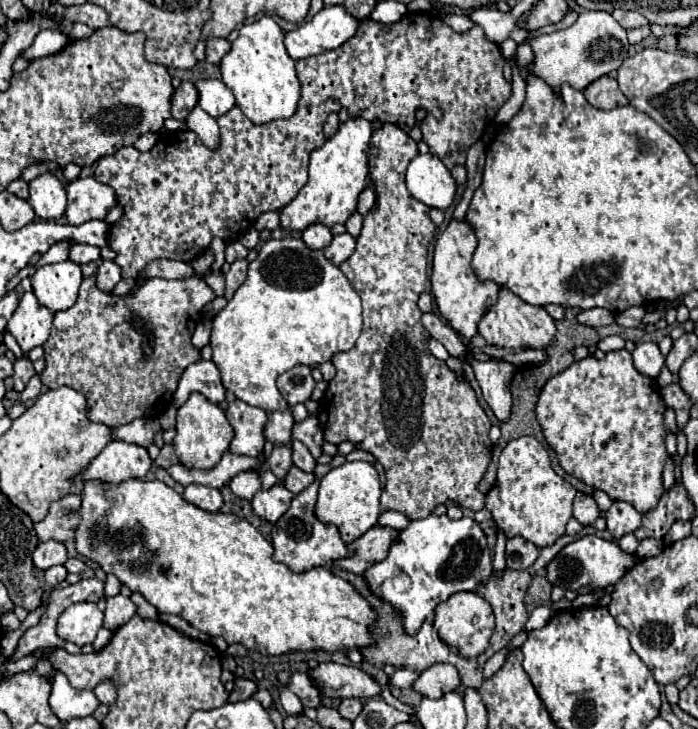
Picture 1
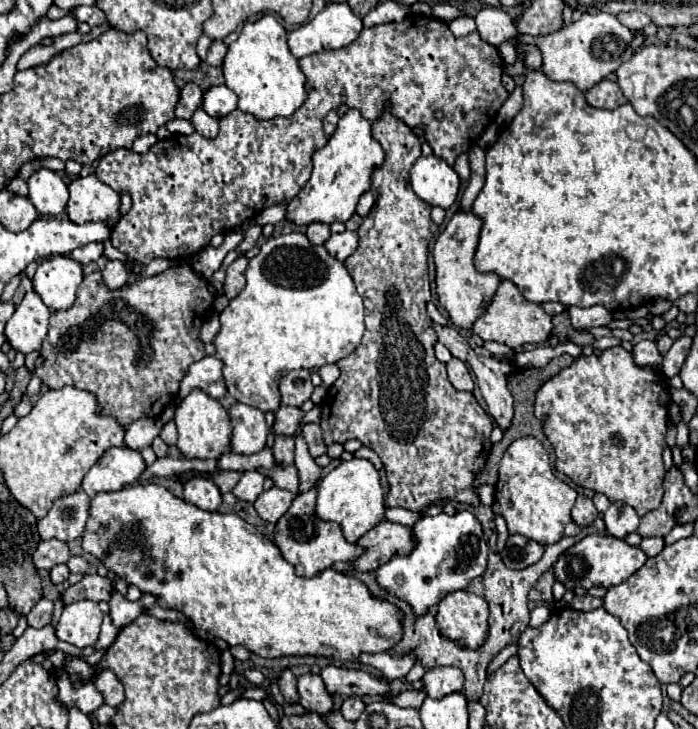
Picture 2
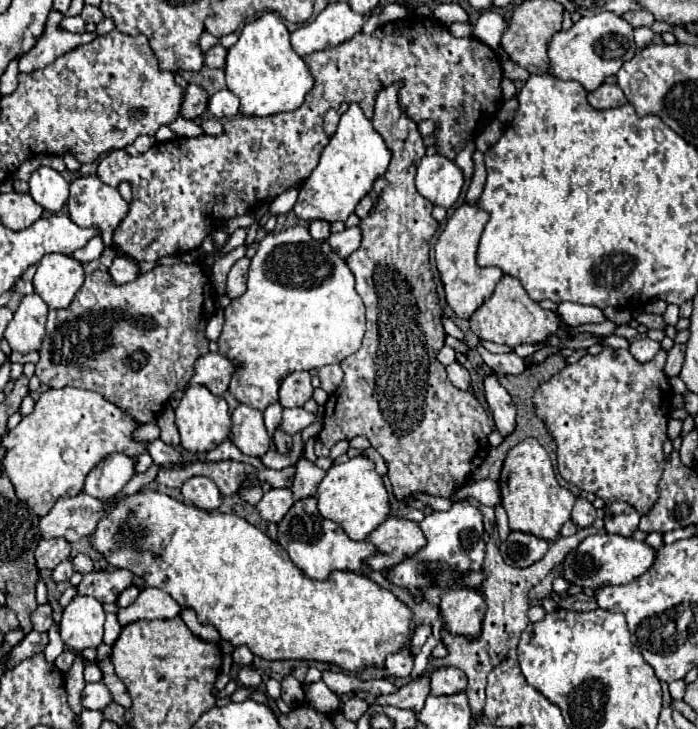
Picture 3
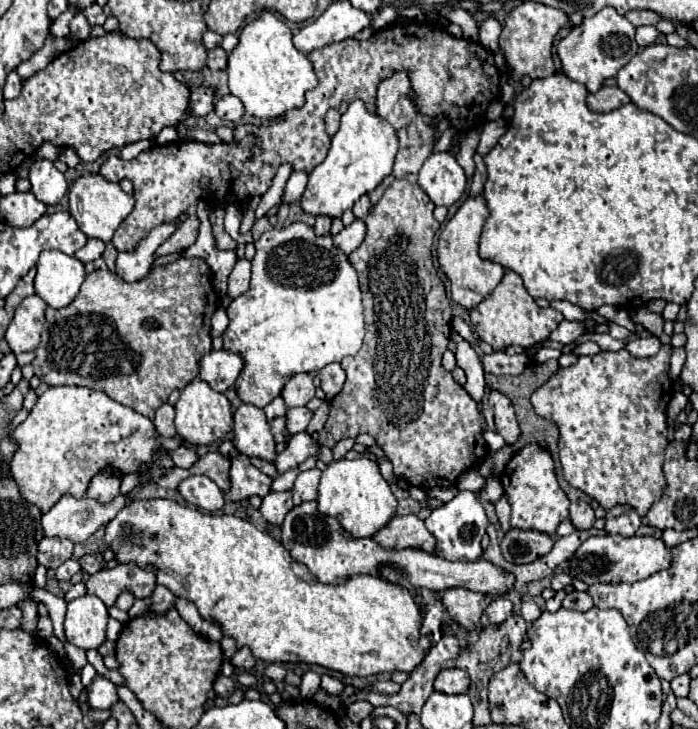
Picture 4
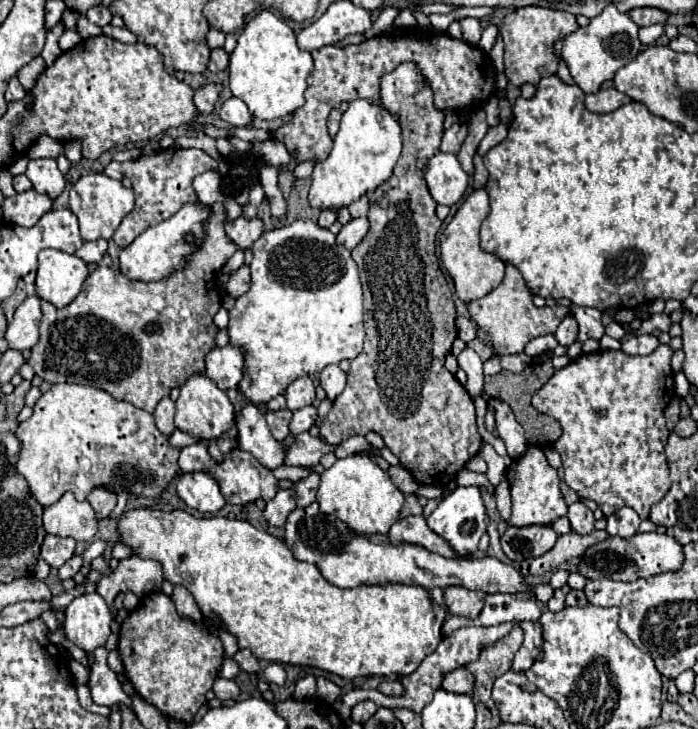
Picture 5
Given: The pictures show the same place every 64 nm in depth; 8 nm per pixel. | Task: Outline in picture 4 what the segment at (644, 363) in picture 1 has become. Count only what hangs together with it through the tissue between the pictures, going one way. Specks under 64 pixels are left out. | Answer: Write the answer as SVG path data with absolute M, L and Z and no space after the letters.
M656 336L650 338L636 338L626 344L626 350L636 358L650 358L660 350L660 340Z

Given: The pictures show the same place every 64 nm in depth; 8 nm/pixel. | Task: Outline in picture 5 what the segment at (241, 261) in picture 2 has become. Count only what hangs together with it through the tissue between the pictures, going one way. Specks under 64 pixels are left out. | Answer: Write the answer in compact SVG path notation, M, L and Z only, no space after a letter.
M242 264L234 274L230 274L226 282L226 290L232 298L240 298L244 292L248 292L248 288L250 288L250 268Z

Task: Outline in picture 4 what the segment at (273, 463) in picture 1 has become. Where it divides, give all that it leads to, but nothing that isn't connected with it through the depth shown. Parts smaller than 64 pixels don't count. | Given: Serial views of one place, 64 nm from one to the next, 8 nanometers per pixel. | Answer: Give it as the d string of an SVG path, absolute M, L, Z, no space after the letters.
M274 418L270 422L270 428L272 428L272 436L274 436L276 444L284 444L290 440L290 434L286 432L286 418Z

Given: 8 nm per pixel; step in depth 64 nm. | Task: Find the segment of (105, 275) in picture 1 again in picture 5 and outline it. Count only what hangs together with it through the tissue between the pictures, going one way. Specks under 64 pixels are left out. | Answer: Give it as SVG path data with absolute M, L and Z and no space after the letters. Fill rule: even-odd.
M200 202L182 206L174 216L148 228L130 246L126 246L120 252L120 272L130 280L144 280L144 282L166 278L170 272L182 268L186 258L196 252L196 248L192 244L204 240L204 228L208 226L208 218L210 218L210 210L208 210L208 206L204 206ZM188 232L194 234L192 244L184 242L184 236Z

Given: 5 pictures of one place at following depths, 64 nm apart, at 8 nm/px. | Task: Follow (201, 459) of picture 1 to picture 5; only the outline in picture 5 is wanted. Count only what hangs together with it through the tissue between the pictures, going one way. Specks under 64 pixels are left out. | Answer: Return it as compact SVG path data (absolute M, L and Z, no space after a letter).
M196 374L192 376L182 388L180 388L180 396L176 400L176 428L182 432L188 432L192 436L196 436L198 440L218 440L232 424L234 424L234 408L226 396L226 392L222 392L210 378Z

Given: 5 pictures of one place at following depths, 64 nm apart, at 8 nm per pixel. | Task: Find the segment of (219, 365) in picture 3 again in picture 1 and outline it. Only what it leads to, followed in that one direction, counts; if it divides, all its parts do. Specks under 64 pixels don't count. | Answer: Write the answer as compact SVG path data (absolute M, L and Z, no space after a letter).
M212 360L194 362L184 370L184 374L178 382L178 388L172 396L172 404L176 408L180 408L188 400L188 396L194 394L194 392L200 392L202 396L206 396L214 404L224 402L224 392L226 390L222 386L220 372L218 372L218 368Z

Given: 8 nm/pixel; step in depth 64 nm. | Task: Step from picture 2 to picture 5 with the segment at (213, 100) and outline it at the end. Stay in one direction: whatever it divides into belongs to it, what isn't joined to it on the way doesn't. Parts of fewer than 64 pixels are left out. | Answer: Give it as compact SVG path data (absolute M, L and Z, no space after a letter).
M228 98L222 102L222 108L220 108L220 118L232 126L246 126L252 122L252 116L246 108L246 104L240 100L240 98Z

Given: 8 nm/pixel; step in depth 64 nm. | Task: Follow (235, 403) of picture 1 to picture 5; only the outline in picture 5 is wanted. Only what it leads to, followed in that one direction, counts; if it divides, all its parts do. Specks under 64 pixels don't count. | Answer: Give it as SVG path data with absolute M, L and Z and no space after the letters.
M244 406L236 416L236 428L238 448L250 452L260 464L266 464L266 468L278 468L284 464L286 450L270 434L264 412L258 406Z

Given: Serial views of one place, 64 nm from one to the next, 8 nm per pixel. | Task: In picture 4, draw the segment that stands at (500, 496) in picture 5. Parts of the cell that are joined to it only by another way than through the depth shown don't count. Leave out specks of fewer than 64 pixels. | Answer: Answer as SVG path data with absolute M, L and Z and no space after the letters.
M502 496L494 506L496 506L496 514L498 514L498 522L502 526L502 532L508 532L510 530L510 506L508 506L506 496Z

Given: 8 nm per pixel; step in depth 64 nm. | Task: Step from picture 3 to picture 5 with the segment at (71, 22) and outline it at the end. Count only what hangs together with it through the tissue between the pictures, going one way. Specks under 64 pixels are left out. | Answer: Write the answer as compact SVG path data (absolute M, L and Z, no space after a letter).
M82 16L82 18L78 18L78 22L76 22L76 32L86 40L86 38L92 38L92 36L98 36L98 34L100 34L100 28L98 28L96 24L88 22L86 16Z

